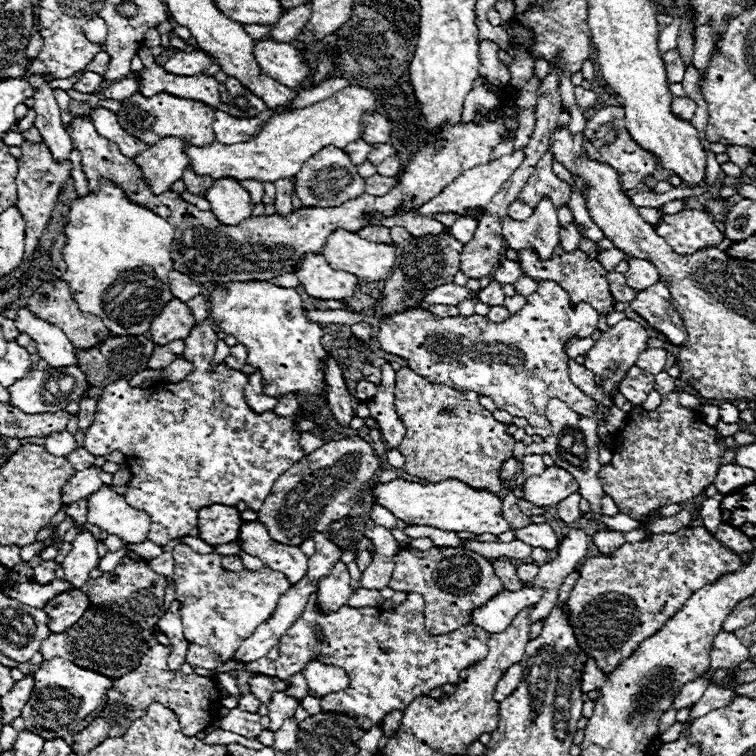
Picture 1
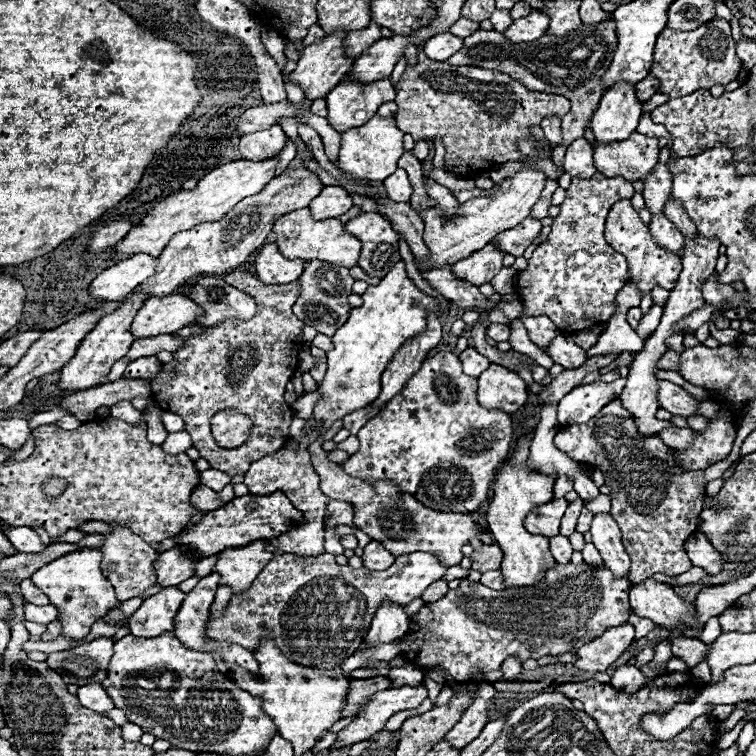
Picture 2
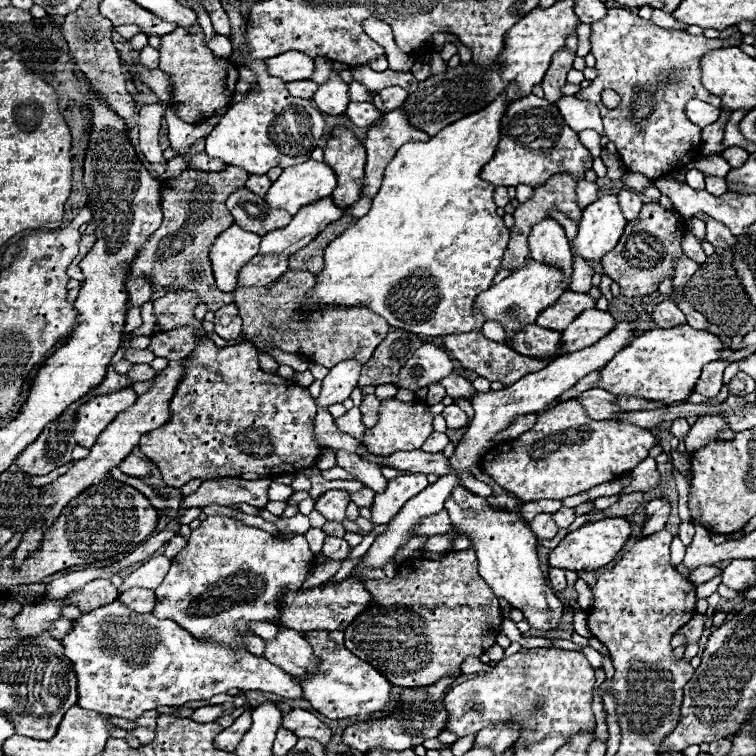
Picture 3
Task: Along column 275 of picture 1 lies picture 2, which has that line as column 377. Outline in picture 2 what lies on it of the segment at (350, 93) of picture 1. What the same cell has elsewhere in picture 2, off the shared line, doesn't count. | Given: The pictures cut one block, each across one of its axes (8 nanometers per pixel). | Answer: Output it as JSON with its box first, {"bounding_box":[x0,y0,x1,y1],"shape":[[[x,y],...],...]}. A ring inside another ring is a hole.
{"bounding_box":[338,116,404,182],"shape":[[[380,116],[370,118],[364,126],[350,128],[350,130],[342,132],[338,168],[342,168],[344,172],[352,174],[358,180],[382,182],[398,168],[398,158],[404,152],[402,136],[404,136],[404,132],[396,128],[394,118],[380,118]]]}

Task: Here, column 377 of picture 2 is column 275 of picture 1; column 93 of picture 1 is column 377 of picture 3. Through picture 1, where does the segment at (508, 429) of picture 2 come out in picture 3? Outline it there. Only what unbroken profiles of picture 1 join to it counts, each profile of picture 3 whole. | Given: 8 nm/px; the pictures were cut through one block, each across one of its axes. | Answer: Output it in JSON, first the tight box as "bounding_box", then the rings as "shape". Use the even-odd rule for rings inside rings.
{"bounding_box":[362,398,434,456],"shape":[[[392,398],[392,400],[382,400],[380,420],[374,428],[366,430],[366,436],[364,436],[362,444],[372,454],[388,456],[388,454],[398,452],[398,450],[416,450],[416,448],[420,448],[432,432],[434,432],[434,428],[432,428],[432,414],[428,410],[428,404],[400,402],[400,400]]]}

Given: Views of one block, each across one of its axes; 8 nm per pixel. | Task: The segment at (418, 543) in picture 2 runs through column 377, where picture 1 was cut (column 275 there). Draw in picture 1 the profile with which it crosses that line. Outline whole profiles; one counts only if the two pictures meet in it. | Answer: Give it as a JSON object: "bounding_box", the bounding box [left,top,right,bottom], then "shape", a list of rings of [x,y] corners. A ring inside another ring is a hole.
{"bounding_box":[260,436,380,546],"shape":[[[360,436],[326,442],[274,482],[272,492],[260,508],[260,522],[274,540],[298,546],[306,538],[312,538],[314,532],[326,532],[330,522],[348,516],[366,484],[374,480],[378,468],[380,464],[372,446]]]}

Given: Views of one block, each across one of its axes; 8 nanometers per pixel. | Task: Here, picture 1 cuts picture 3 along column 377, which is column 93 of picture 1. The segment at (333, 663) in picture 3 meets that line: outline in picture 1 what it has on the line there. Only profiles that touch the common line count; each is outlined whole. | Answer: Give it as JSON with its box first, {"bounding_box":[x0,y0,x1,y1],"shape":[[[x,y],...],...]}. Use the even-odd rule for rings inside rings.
{"bounding_box":[22,658,114,740],"shape":[[[52,658],[48,662],[42,662],[42,666],[36,672],[32,672],[32,676],[36,686],[32,690],[28,704],[22,710],[22,718],[26,730],[36,732],[44,740],[64,736],[68,732],[74,734],[76,724],[82,724],[86,716],[102,708],[108,690],[114,686],[112,678],[102,676],[100,672],[92,672],[88,668],[80,668],[62,658]]]}

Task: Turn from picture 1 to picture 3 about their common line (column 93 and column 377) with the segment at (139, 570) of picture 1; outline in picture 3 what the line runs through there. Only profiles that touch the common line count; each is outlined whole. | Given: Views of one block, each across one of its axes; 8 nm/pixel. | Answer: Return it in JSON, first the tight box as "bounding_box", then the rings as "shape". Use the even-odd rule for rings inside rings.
{"bounding_box":[344,548,502,686],"shape":[[[474,548],[448,552],[442,560],[408,558],[398,568],[392,580],[368,580],[364,582],[364,586],[374,596],[374,604],[372,608],[368,608],[368,612],[352,620],[350,626],[344,630],[344,646],[358,658],[372,664],[396,686],[430,686],[444,676],[458,674],[464,658],[482,656],[490,646],[494,646],[496,636],[502,628],[498,596],[494,596],[488,584],[480,580]]]}

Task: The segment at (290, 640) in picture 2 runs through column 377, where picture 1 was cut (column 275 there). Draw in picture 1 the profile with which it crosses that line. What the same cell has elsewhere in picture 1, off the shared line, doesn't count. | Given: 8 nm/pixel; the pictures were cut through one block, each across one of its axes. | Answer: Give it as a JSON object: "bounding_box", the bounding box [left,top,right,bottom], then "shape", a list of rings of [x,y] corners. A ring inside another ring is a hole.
{"bounding_box":[172,544,290,670],"shape":[[[178,544],[172,550],[172,556],[176,600],[180,600],[184,636],[190,644],[186,662],[192,668],[216,670],[232,660],[242,640],[252,636],[252,632],[274,614],[280,596],[290,588],[290,582],[282,572],[270,568],[258,572],[246,568],[240,572],[228,572],[220,564],[220,554],[198,554],[186,544]]]}

